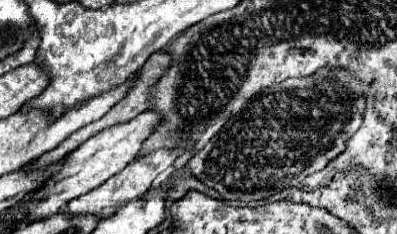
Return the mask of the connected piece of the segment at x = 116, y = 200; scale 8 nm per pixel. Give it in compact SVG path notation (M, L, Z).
M158 150L146 156L136 158L136 162L132 162L132 166L126 166L120 174L108 178L108 182L100 184L96 190L90 190L88 194L82 194L80 198L74 198L72 202L68 202L68 214L96 214L96 218L108 218L112 214L116 214L122 206L126 206L128 202L132 202L134 198L140 198L154 182L154 178L164 172L168 166L172 166L172 162L180 156L180 150Z

